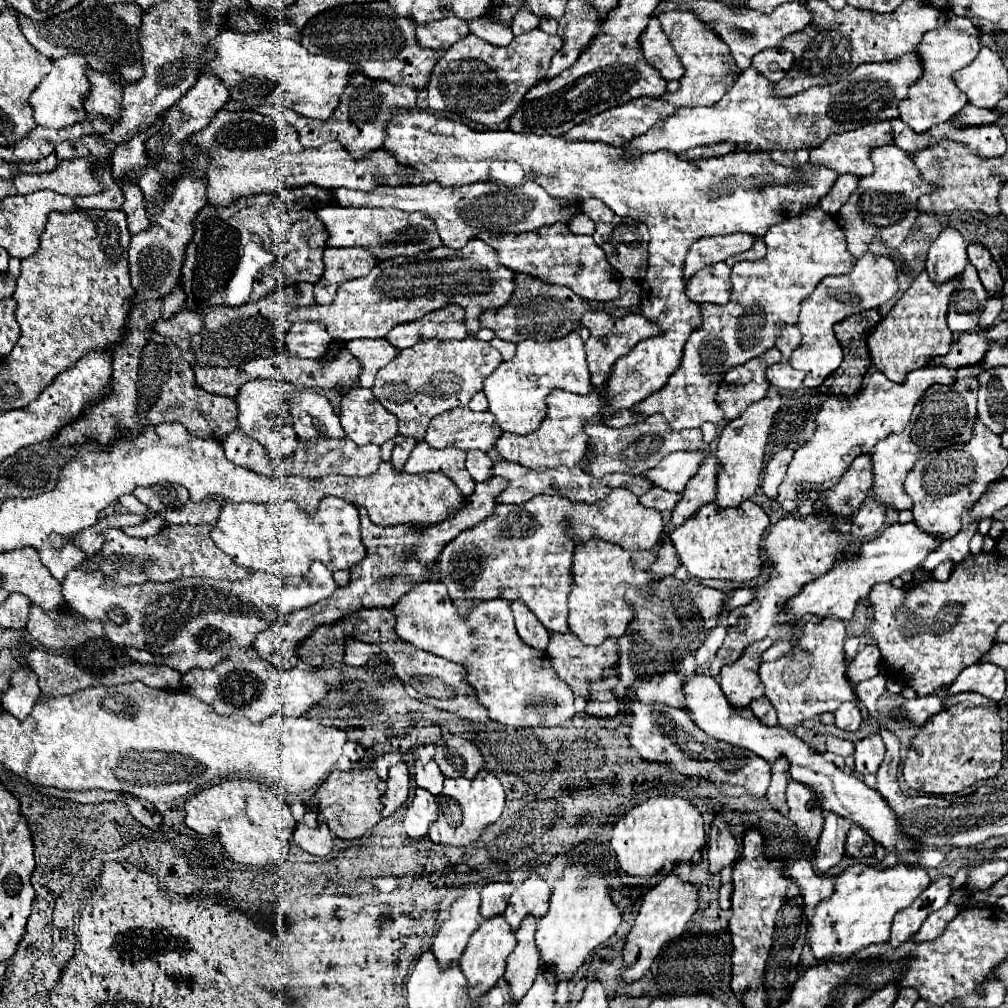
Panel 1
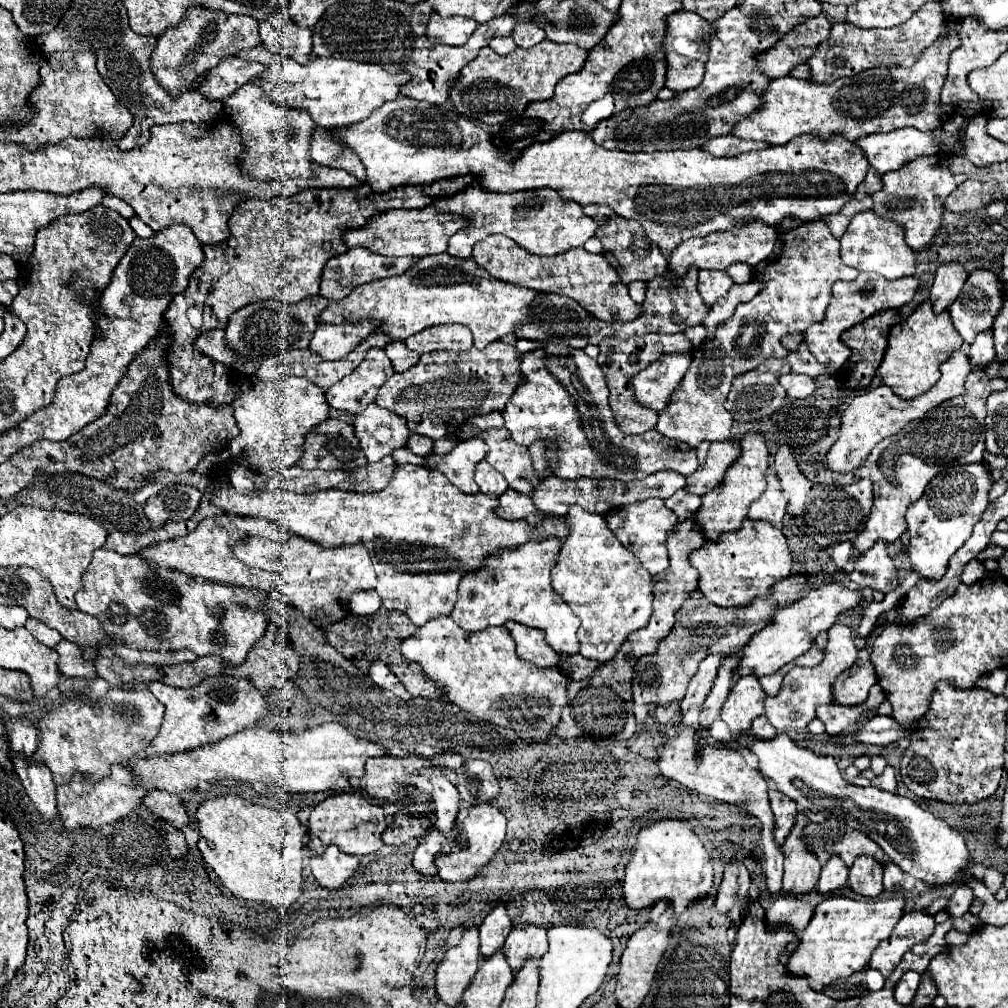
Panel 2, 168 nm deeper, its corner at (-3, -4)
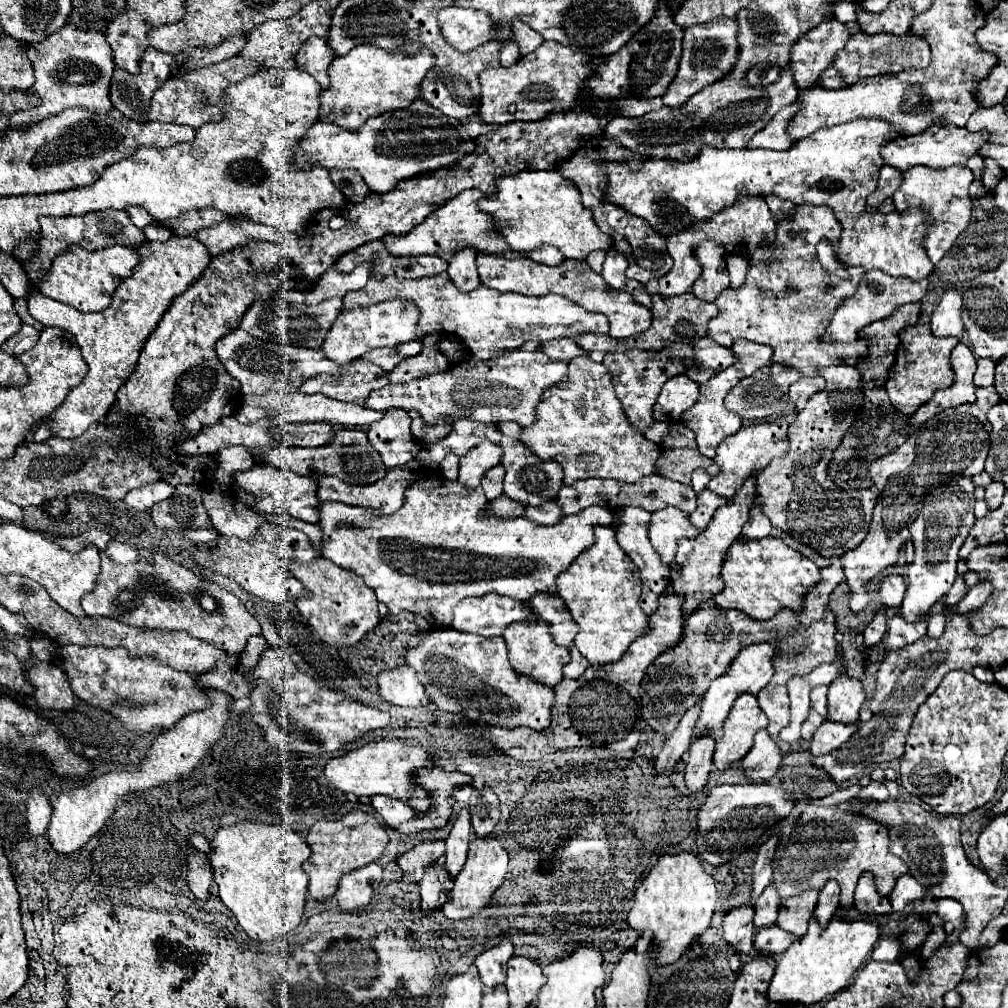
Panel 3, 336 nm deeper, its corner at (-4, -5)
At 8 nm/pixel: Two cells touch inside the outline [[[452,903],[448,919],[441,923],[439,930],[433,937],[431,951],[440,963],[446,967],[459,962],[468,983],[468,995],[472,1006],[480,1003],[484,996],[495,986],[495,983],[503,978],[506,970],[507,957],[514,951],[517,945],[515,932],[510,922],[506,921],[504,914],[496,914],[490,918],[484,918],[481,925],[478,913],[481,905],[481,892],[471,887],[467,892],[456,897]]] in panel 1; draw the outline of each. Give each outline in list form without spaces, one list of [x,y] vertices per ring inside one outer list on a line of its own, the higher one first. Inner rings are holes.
[[[469,888],[453,902],[449,917],[441,923],[431,946],[433,955],[443,967],[459,962],[468,938],[480,923],[481,892],[478,889]]]
[[[496,914],[493,917],[484,918],[481,925],[477,926],[476,932],[470,935],[464,952],[460,956],[459,965],[467,979],[468,995],[472,1006],[477,1006],[480,1003],[481,997],[492,986],[495,986],[495,983],[500,978],[503,978],[507,957],[514,951],[516,945],[515,932],[512,930],[510,922],[504,918],[504,914]]]

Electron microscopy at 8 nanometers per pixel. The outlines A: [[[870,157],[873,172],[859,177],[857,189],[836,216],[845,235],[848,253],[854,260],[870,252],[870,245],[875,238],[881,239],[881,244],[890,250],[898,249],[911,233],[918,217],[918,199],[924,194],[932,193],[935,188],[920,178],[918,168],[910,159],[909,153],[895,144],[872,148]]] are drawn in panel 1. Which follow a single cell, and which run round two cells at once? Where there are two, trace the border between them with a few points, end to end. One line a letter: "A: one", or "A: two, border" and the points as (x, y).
A: one

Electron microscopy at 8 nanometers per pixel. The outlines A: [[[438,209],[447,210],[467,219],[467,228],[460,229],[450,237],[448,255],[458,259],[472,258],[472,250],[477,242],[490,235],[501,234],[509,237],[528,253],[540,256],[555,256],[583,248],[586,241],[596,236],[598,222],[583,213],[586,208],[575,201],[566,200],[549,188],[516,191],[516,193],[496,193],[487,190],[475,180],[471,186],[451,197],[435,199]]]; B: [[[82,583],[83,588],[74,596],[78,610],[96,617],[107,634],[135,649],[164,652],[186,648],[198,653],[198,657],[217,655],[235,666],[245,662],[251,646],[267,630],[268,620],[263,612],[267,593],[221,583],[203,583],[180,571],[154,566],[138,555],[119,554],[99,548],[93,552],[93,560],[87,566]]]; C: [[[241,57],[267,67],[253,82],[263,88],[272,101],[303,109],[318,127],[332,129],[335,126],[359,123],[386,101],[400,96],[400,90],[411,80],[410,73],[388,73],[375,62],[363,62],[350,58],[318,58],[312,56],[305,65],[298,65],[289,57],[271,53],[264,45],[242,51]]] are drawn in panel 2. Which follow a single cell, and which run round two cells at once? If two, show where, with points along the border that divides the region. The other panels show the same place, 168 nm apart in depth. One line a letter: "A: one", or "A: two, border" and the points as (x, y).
A: one
B: one
C: one

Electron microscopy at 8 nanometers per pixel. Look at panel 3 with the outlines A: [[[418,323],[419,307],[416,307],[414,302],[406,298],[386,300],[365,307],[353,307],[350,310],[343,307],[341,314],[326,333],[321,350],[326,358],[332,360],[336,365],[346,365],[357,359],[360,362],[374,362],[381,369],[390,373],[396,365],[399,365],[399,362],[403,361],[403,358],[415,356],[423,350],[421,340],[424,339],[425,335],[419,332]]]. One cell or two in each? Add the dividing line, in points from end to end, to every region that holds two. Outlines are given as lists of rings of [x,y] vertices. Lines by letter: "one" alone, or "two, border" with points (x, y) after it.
A: two, border (420, 341), (408, 340), (392, 346), (375, 347), (356, 358)

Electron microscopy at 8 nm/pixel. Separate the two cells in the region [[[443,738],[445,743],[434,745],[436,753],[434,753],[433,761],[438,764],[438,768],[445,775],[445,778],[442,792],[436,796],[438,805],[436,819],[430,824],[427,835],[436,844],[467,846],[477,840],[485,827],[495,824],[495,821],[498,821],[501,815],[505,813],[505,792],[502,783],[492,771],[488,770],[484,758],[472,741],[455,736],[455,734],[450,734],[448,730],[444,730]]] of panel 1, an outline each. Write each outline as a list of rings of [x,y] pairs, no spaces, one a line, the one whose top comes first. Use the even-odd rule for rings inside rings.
[[[444,730],[445,743],[434,745],[434,760],[445,777],[474,778],[486,765],[476,745],[468,739],[460,738]]]
[[[487,765],[480,768],[474,778],[445,777],[440,795],[436,819],[430,824],[427,835],[436,844],[467,846],[475,842],[485,827],[495,824],[506,811],[505,792],[500,780]]]

